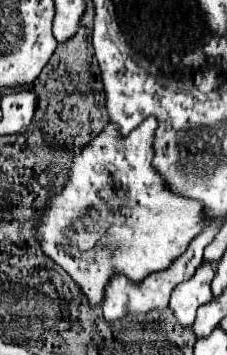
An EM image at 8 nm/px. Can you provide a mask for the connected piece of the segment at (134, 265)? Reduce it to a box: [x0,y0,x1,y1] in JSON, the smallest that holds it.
[37,117,203,305]

